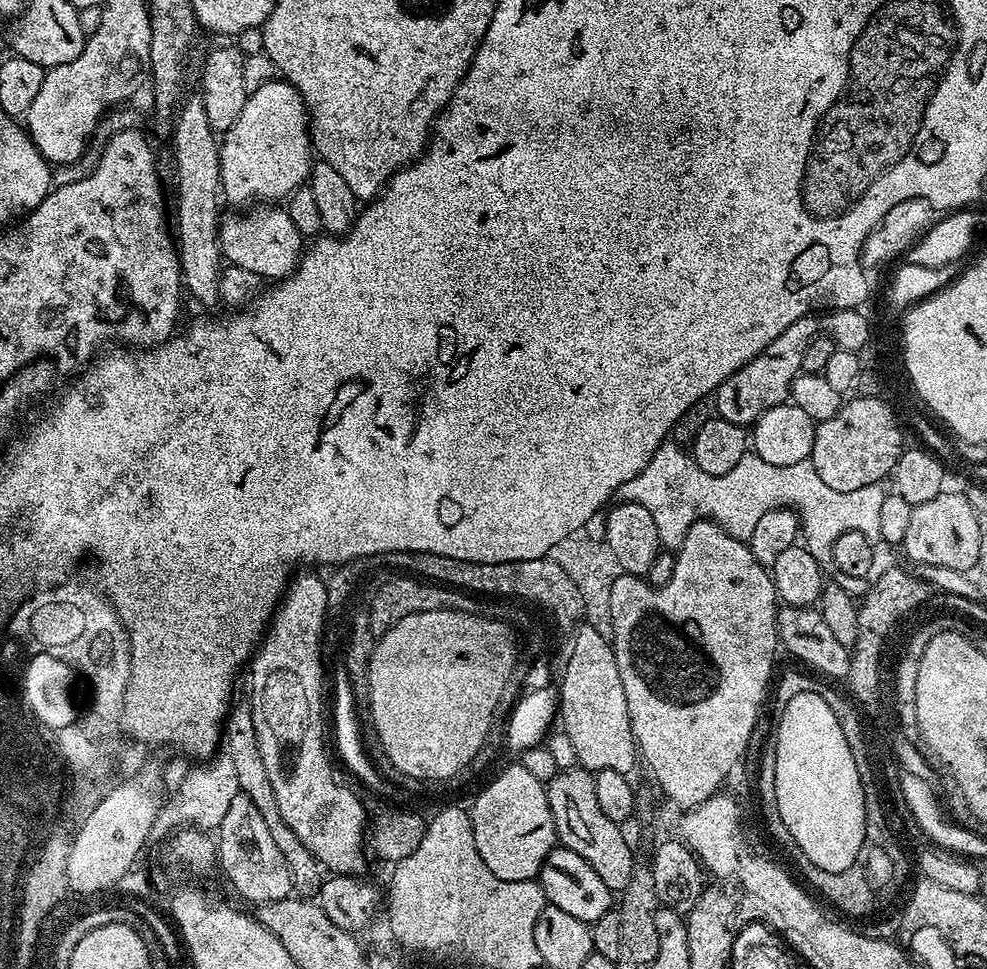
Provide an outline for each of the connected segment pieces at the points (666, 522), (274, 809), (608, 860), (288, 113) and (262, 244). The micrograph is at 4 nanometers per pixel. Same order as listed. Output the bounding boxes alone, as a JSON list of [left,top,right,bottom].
[[615,442,886,562],[222,702,322,898],[547,772,620,878],[220,78,314,205],[220,206,306,282]]

